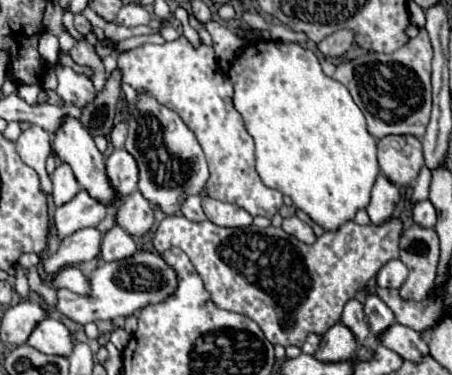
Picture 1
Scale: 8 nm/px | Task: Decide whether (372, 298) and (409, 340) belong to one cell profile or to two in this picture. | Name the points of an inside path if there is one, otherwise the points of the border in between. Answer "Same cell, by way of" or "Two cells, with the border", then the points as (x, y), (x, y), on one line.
Two cells, with the border (373, 336), (381, 334), (382, 331), (386, 330), (386, 327), (391, 326), (391, 324), (394, 324), (396, 321)

